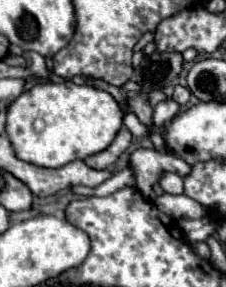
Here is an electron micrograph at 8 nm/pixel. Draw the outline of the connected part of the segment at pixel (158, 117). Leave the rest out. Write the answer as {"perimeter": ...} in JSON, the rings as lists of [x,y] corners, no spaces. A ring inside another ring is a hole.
{"perimeter":[[[166,99],[166,101],[160,101],[156,107],[154,107],[154,115],[152,115],[152,123],[154,127],[160,127],[160,125],[166,125],[170,123],[180,111],[180,105],[174,103],[174,99]]]}

